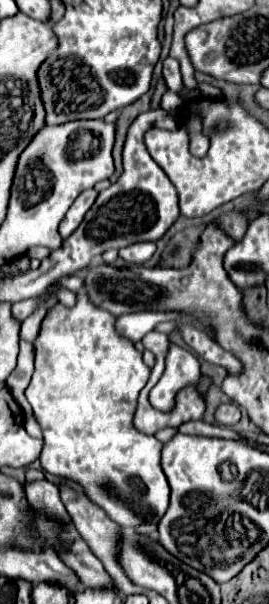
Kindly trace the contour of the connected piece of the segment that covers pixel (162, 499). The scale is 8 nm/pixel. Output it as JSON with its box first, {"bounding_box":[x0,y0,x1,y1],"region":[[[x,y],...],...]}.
{"bounding_box":[26,292,170,528],"region":[[[84,292],[74,308],[54,306],[34,342],[36,370],[26,398],[44,434],[42,468],[82,484],[86,496],[114,522],[134,528],[144,522],[158,524],[168,510],[170,488],[160,468],[162,442],[140,434],[132,424],[136,398],[150,368],[134,344],[118,336],[114,320],[116,316],[96,308]]]}

